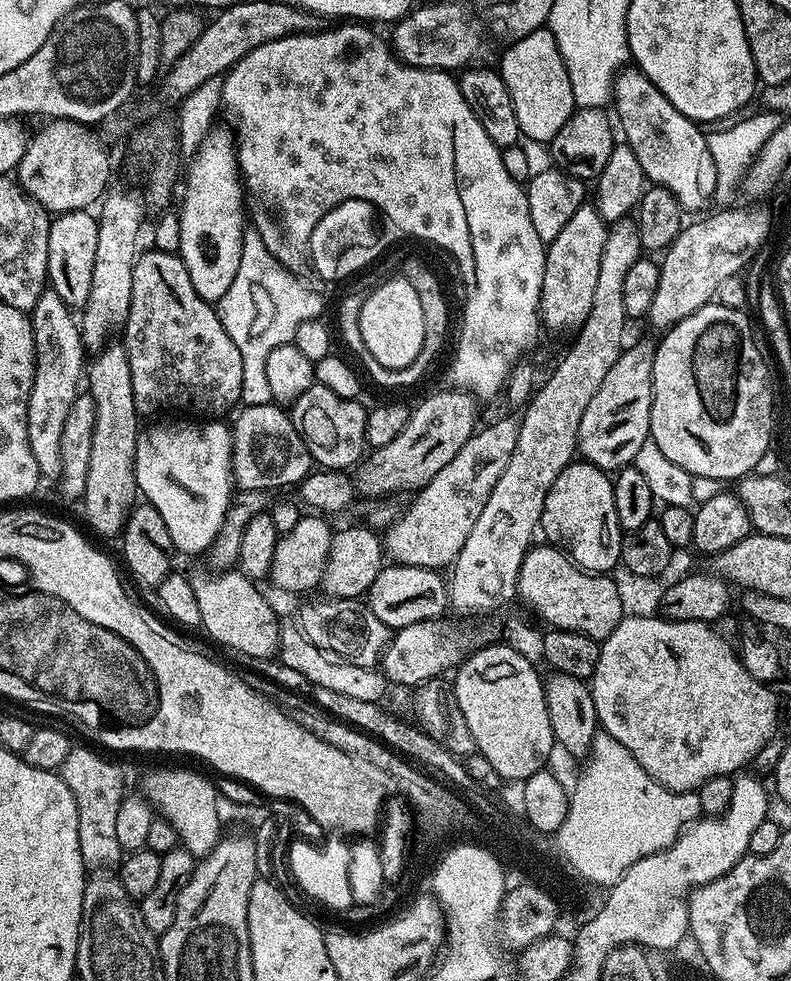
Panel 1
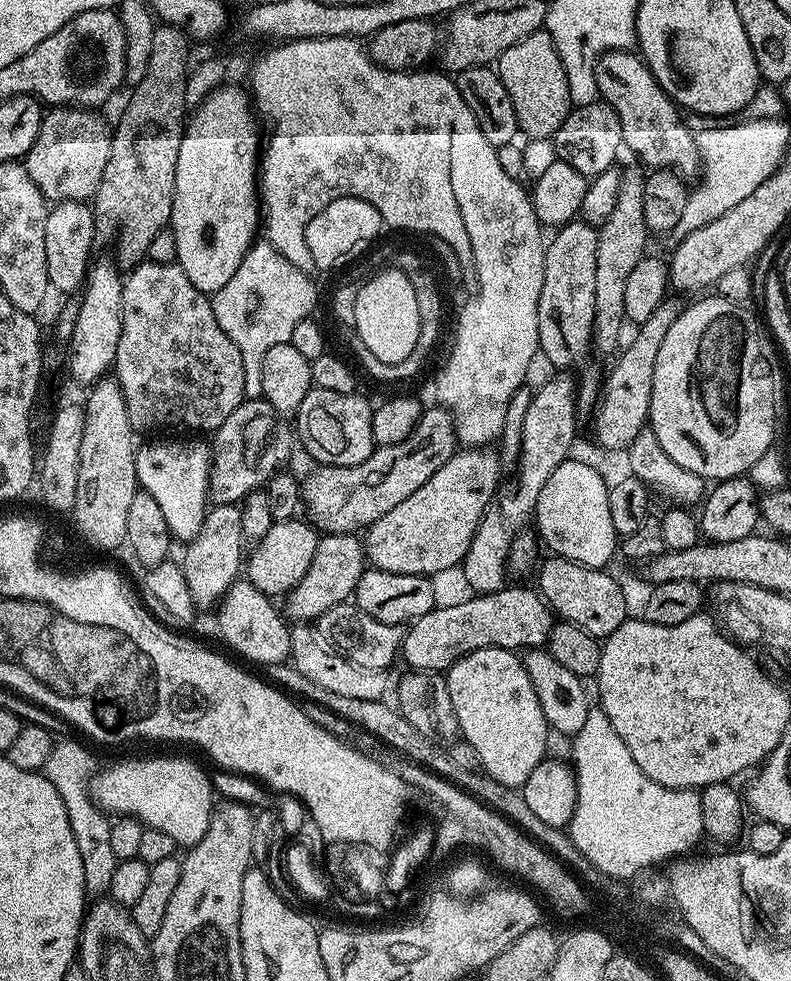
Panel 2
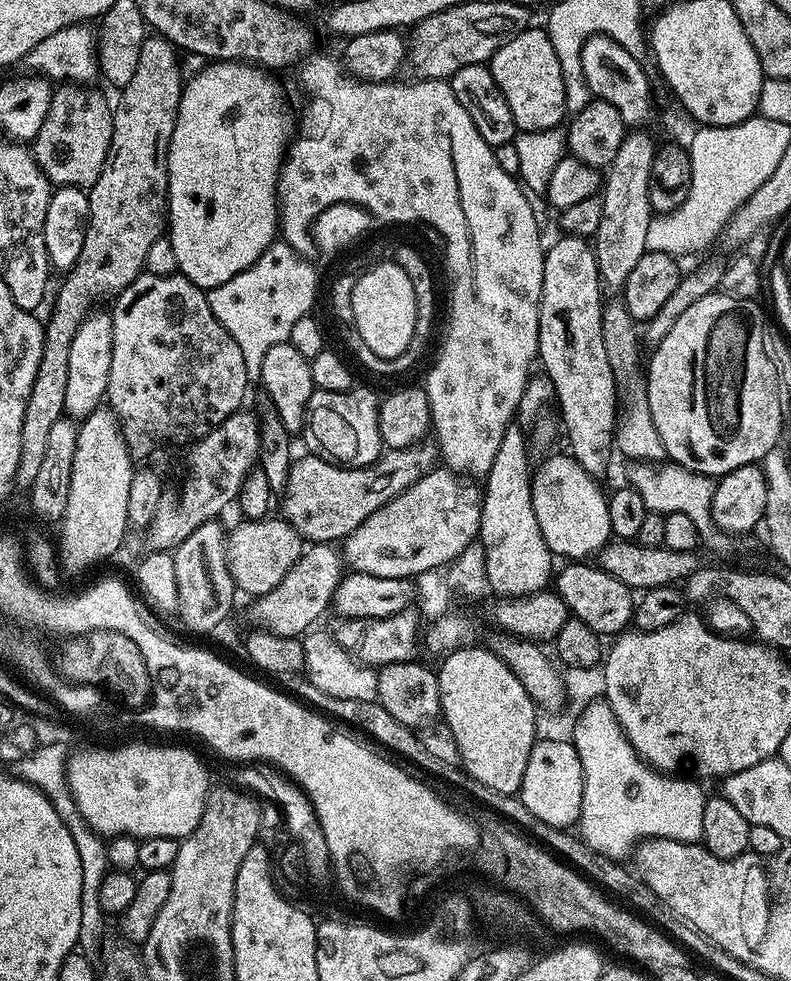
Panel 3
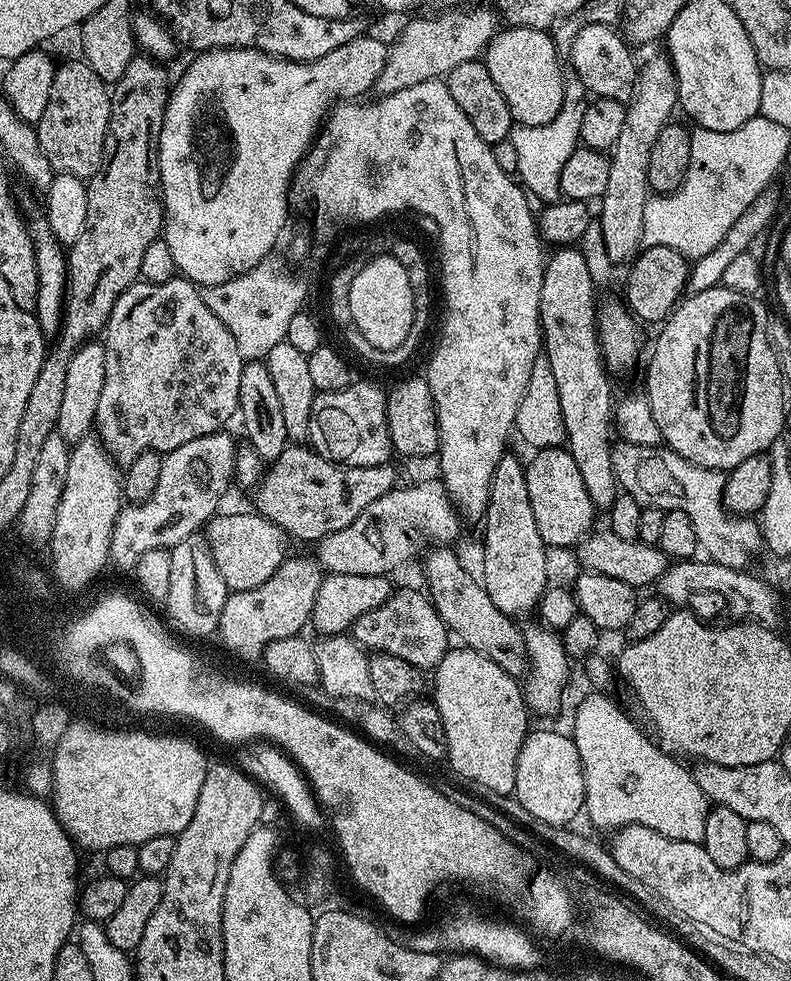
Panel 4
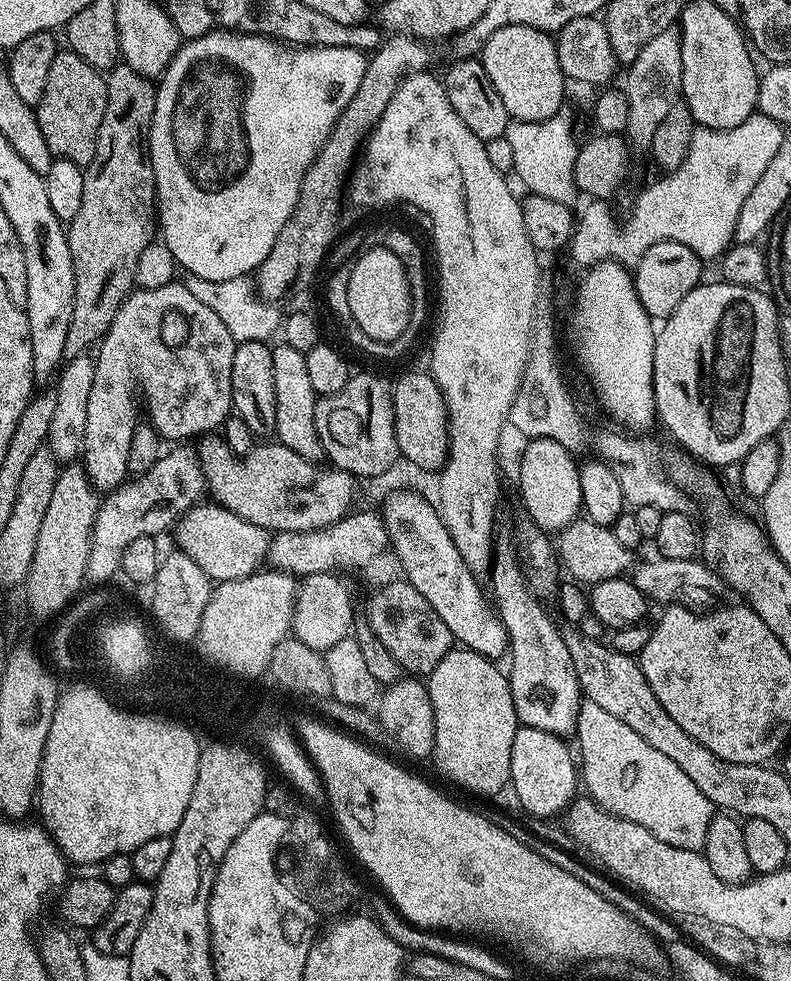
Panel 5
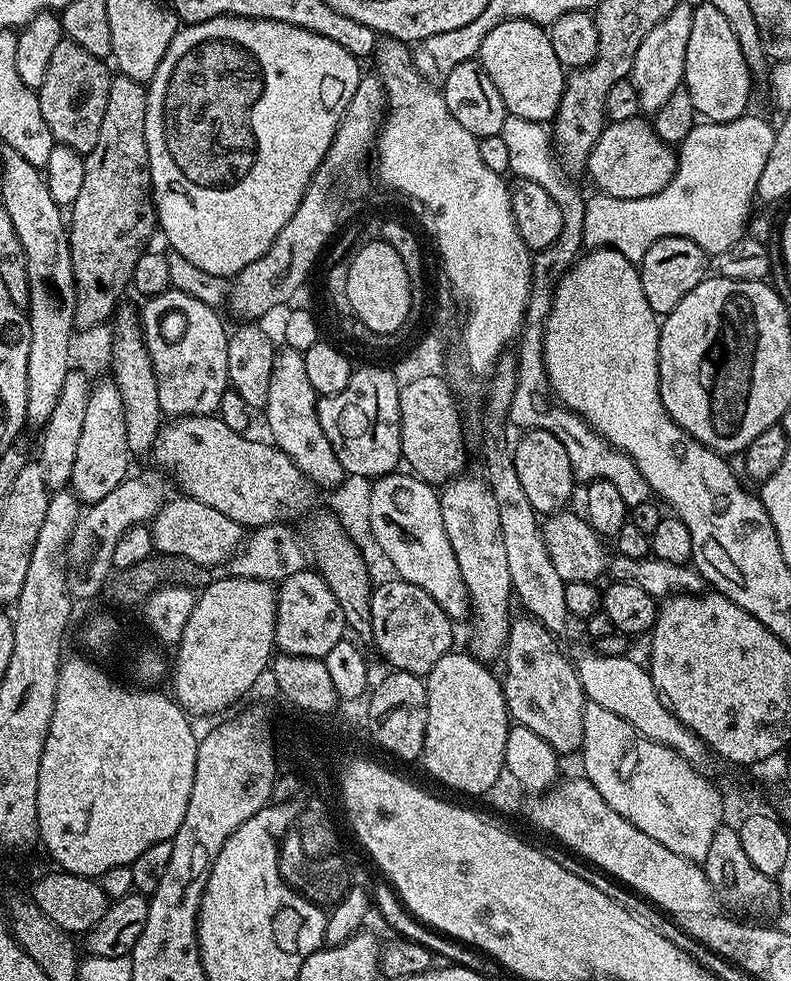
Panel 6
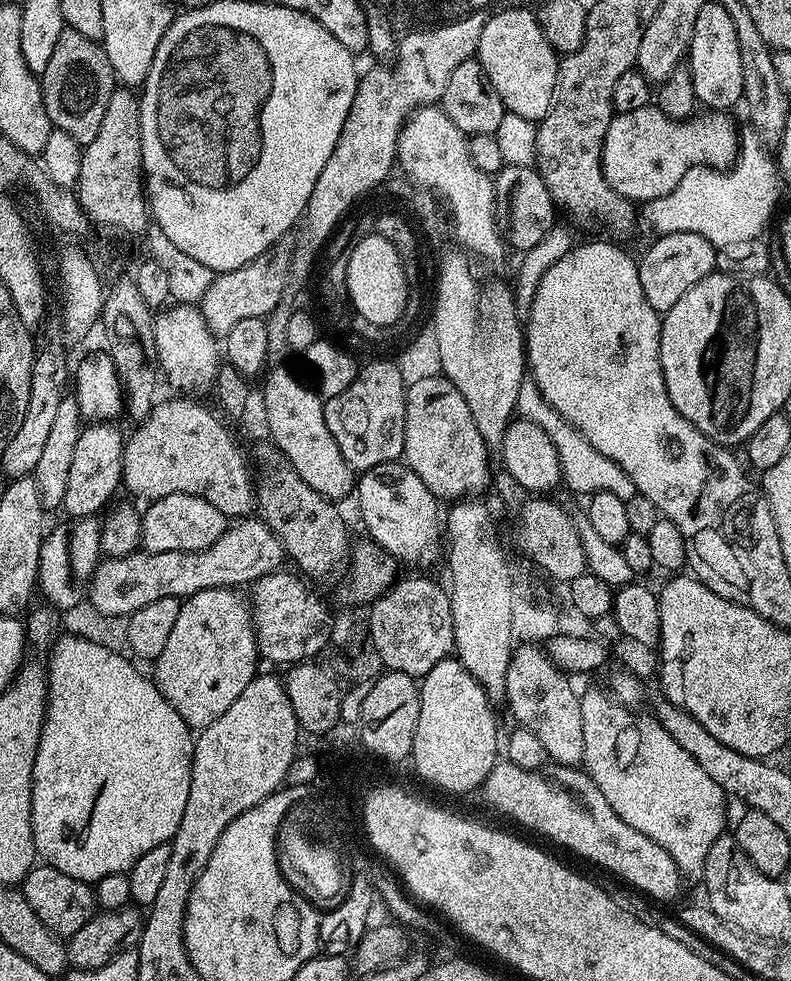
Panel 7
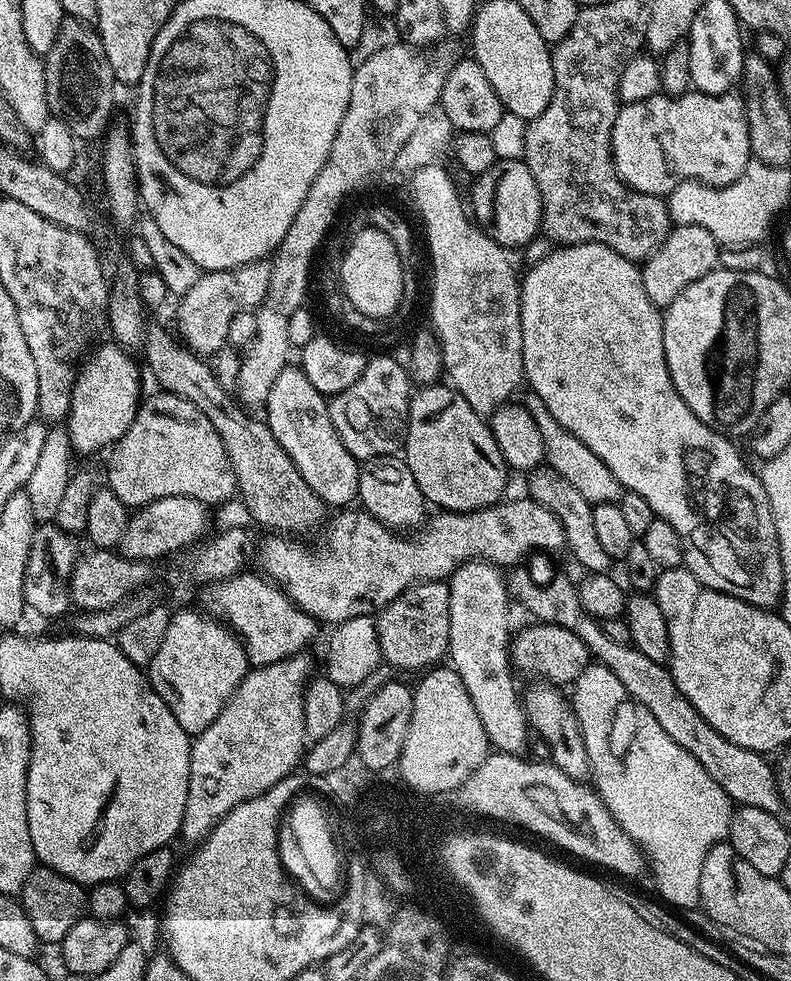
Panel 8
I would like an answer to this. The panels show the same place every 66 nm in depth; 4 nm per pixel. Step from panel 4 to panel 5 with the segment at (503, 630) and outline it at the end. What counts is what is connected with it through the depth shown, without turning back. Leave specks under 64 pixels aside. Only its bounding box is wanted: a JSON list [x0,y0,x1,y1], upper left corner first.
[382,488,509,662]

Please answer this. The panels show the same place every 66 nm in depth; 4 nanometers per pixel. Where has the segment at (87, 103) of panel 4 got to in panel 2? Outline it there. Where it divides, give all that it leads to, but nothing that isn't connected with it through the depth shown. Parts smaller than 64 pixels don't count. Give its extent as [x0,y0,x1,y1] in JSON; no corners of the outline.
[22,106,112,202]

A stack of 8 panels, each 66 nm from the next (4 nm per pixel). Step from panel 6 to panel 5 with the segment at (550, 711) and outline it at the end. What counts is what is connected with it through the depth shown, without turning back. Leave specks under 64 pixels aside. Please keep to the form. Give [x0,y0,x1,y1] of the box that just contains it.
[490,538,582,738]

